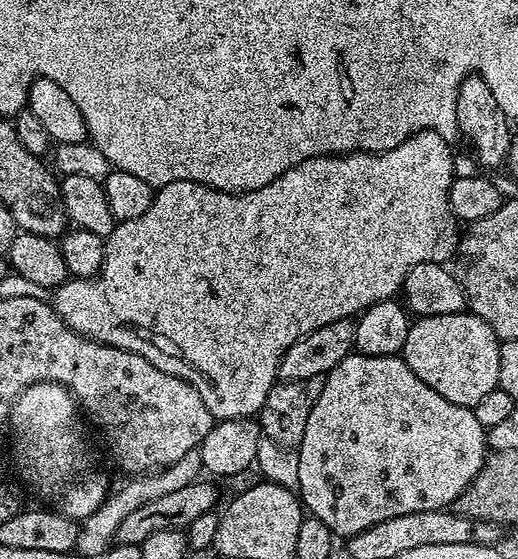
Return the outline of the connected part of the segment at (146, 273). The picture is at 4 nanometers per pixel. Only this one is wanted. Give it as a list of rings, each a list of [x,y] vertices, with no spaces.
[[[422,129],[405,139],[405,143],[384,153],[340,153],[305,159],[297,163],[297,167],[289,167],[289,171],[277,175],[273,183],[265,183],[265,187],[248,193],[232,195],[192,181],[174,181],[158,186],[153,203],[145,215],[118,222],[107,236],[99,272],[93,277],[71,277],[64,281],[54,290],[53,304],[59,318],[73,331],[118,349],[132,349],[137,355],[149,359],[153,367],[169,375],[177,375],[197,387],[201,400],[205,407],[209,407],[215,421],[254,418],[277,383],[279,364],[285,351],[293,347],[297,339],[309,335],[309,331],[317,331],[317,327],[325,327],[325,323],[337,323],[337,319],[346,317],[354,318],[373,303],[392,300],[402,290],[405,275],[409,275],[417,263],[447,263],[454,258],[459,248],[461,225],[449,203],[449,187],[457,176],[451,148],[449,142],[432,129]]]

